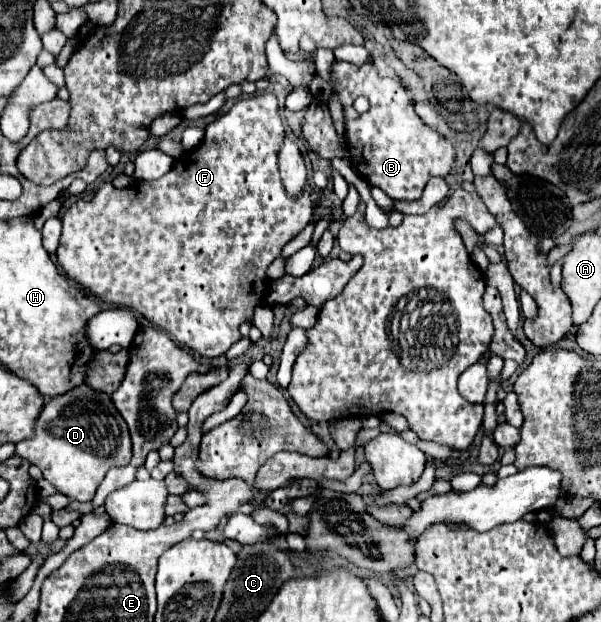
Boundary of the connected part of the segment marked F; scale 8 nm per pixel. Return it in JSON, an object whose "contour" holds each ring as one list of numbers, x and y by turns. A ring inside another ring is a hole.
{"contour":[[258,92,246,100,234,102,234,106,226,112,216,116,208,126,206,126,206,136,202,144,194,150,184,152,172,166,172,170,152,182,132,182,128,188,114,188,110,182,106,182,94,196,92,200,78,200,74,202,66,214,62,216,62,238,60,246,56,250,58,262,66,276,70,280,76,280,84,290,92,292,96,298,100,298,106,304,114,304,116,308,128,308,138,314,142,314,152,326,164,330,170,334,176,342,188,346,190,350,198,352,200,356,214,358,226,354,226,350,242,338,238,326,246,320,252,320,254,308,264,302,266,290,268,290,268,278,266,270,282,254,282,248,312,220,316,202,312,200,310,194,300,194,296,198,290,198,282,186,280,174,278,174,278,160,276,154,280,150,280,142,284,138,284,126,280,120,278,112,278,100,272,92]]}

